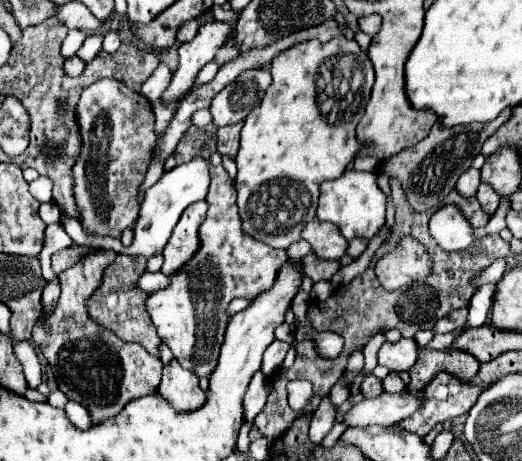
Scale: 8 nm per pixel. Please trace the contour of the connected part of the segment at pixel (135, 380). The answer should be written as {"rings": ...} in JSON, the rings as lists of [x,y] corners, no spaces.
{"rings":[[[113,250],[95,252],[83,258],[77,266],[59,274],[61,296],[53,314],[41,321],[43,312],[33,328],[33,342],[47,358],[59,390],[87,408],[93,424],[117,416],[129,400],[155,396],[161,382],[163,362],[151,356],[143,346],[121,342],[113,332],[99,326],[87,310],[87,300],[101,286],[101,276],[117,253]]]}

